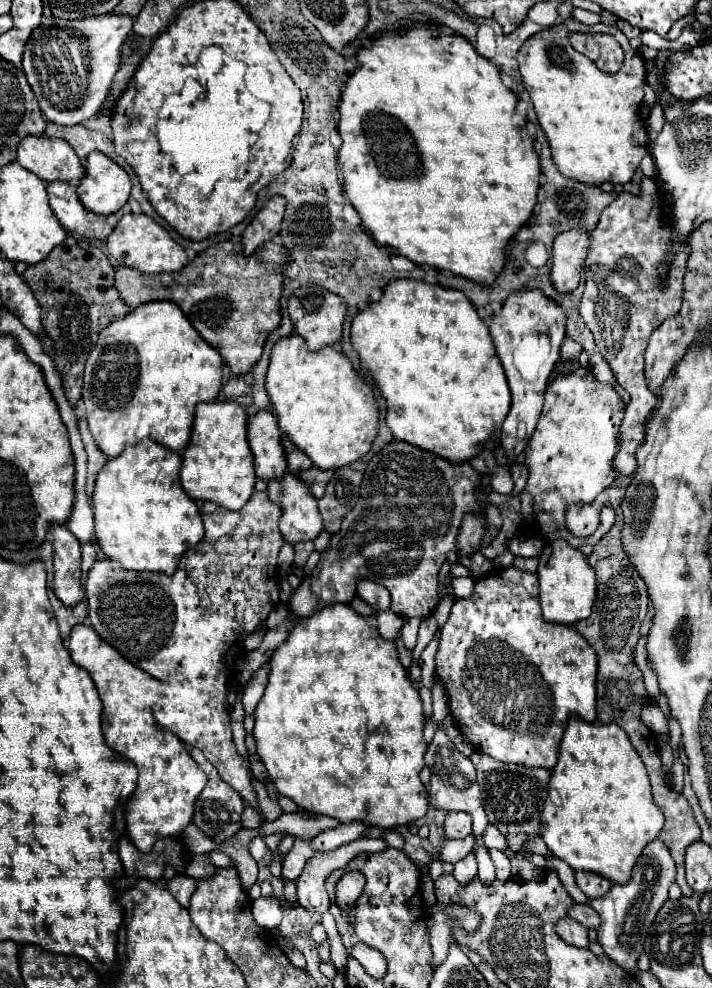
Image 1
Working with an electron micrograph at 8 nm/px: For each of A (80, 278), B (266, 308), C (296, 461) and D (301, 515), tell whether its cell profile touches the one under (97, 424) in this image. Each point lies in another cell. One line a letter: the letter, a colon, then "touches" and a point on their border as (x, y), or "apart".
A: touches (94, 345)
B: touches (188, 321)
C: apart
D: apart

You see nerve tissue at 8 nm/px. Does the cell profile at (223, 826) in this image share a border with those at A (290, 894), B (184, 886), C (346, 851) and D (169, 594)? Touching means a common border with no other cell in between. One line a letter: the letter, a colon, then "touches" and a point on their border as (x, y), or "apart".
A: apart
B: apart
C: apart
D: touches (220, 775)

